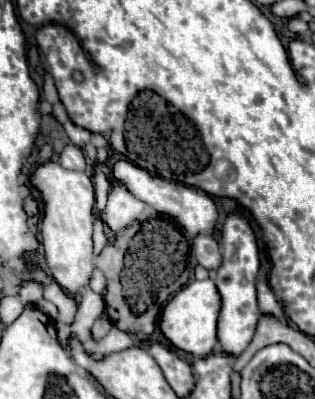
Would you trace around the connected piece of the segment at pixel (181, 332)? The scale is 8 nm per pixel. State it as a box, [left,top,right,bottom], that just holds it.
[159,278,221,356]

